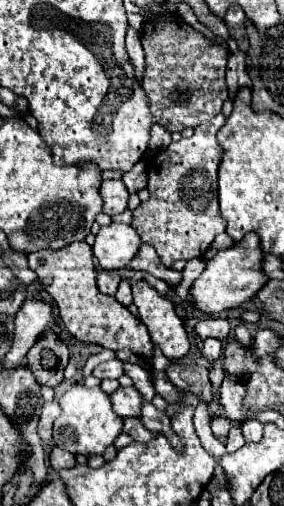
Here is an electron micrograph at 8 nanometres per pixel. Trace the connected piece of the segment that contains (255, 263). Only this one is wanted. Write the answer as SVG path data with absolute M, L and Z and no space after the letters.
M248 232L240 242L236 242L230 248L220 250L204 268L204 272L194 280L190 294L194 298L194 304L204 314L218 314L228 308L238 308L244 302L248 302L266 282L268 276L264 276L262 270L264 252L260 248L260 236L256 232Z

